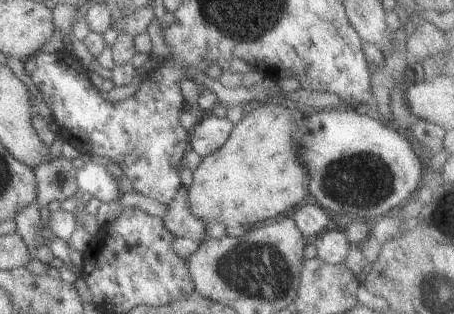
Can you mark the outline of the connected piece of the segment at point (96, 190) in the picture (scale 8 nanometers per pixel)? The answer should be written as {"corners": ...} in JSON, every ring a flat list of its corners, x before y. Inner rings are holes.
{"corners":[[86,162,74,171,74,183,81,192,89,194,99,202,114,201,118,198,119,181,105,166]]}

